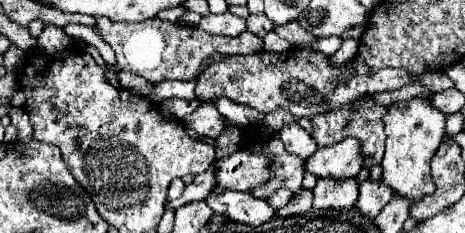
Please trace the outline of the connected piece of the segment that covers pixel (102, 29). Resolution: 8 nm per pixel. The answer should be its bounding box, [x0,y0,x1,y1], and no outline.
[94,18,263,82]

